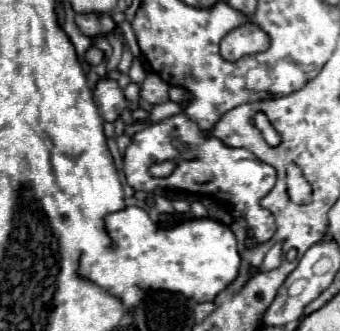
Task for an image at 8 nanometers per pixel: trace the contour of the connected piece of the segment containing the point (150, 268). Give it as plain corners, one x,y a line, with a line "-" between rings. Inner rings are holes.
126,207
123,211
107,215
107,231
115,243
115,247
103,247
99,253
83,253
79,273
93,283
105,287
111,295
119,297
123,305
137,307
141,303
141,291
145,287
149,289
167,289
167,291
177,291
183,293
185,297
191,297
195,301
213,301
215,295
225,289
237,275
237,267
241,263
239,253
237,253
237,241
235,235
221,223
213,219
189,219
177,227
163,229
159,223
151,221
148,213
139,207

